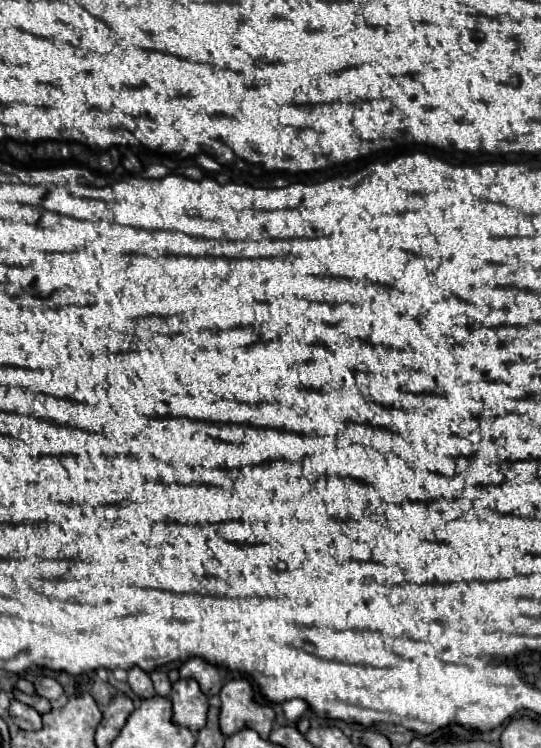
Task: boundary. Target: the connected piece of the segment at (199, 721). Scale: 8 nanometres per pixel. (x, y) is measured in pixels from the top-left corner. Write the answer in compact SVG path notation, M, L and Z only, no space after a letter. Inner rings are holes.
M177 680L169 700L173 704L173 724L185 726L193 732L205 726L209 702L195 680Z

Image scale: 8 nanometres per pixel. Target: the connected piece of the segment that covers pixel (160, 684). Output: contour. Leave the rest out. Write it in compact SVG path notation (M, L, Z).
M155 670L155 672L151 672L151 680L153 680L153 684L155 684L157 694L165 698L165 696L169 694L169 688L171 688L171 682L169 682L167 674L165 674L163 670Z

